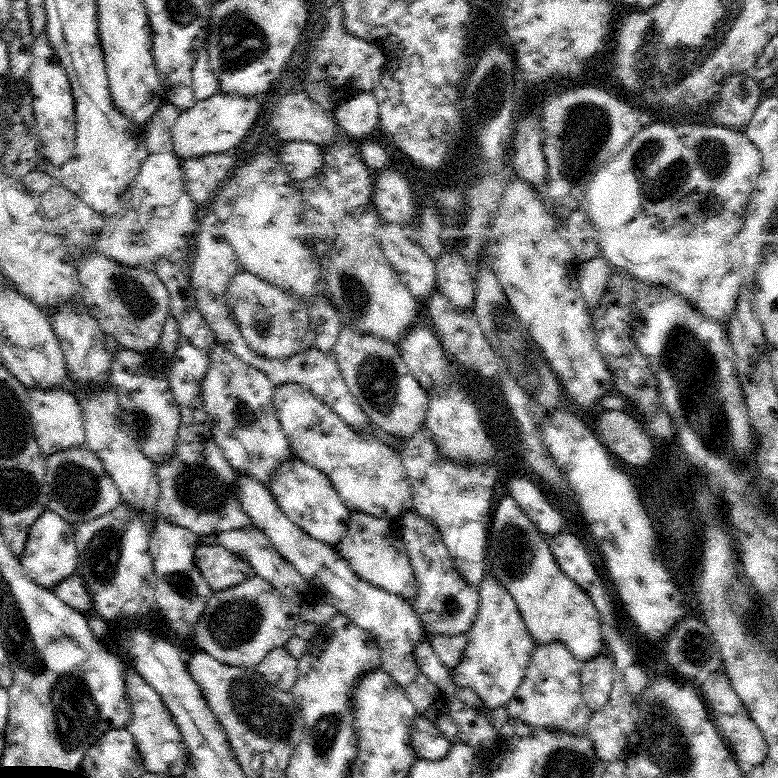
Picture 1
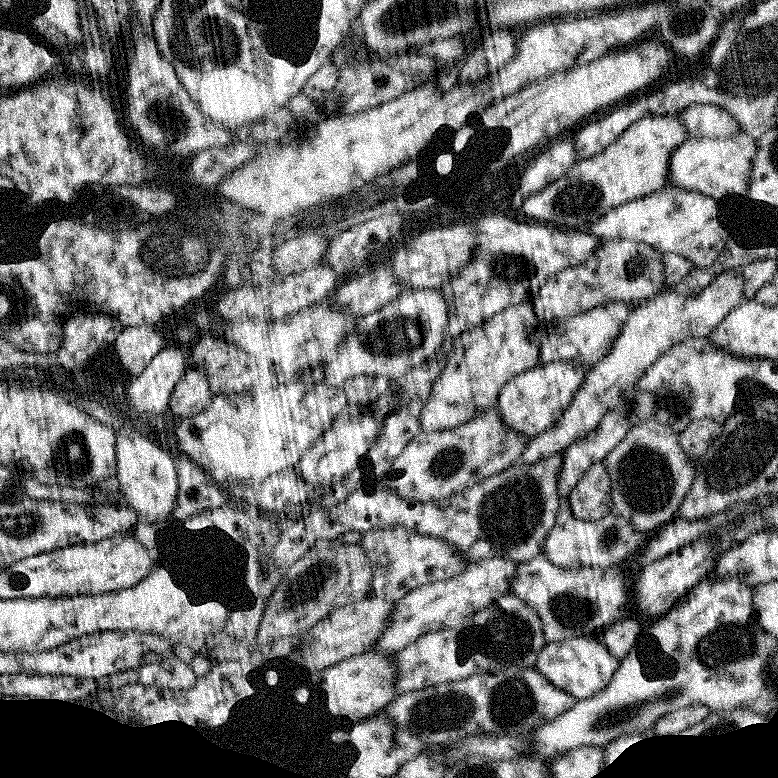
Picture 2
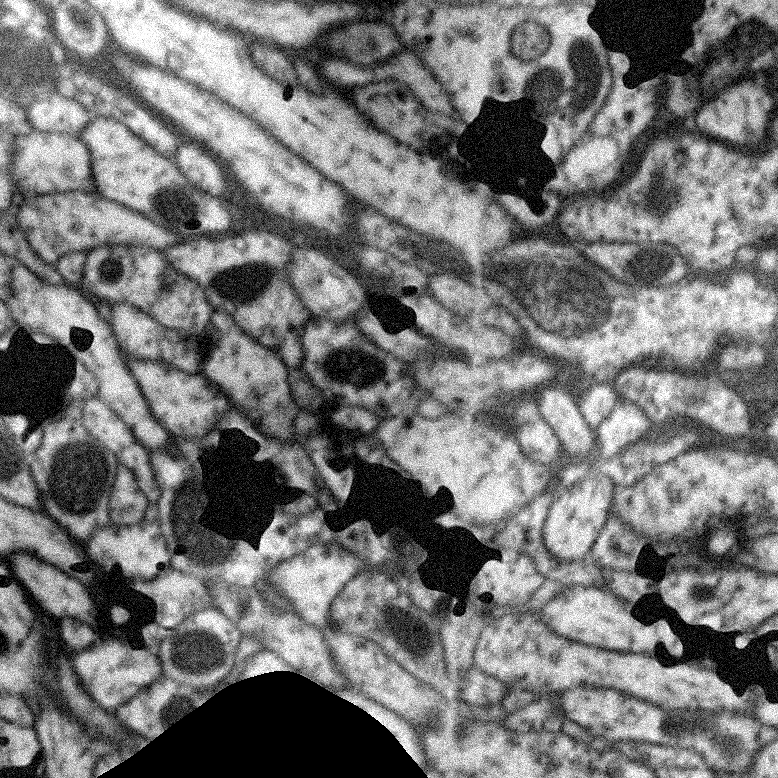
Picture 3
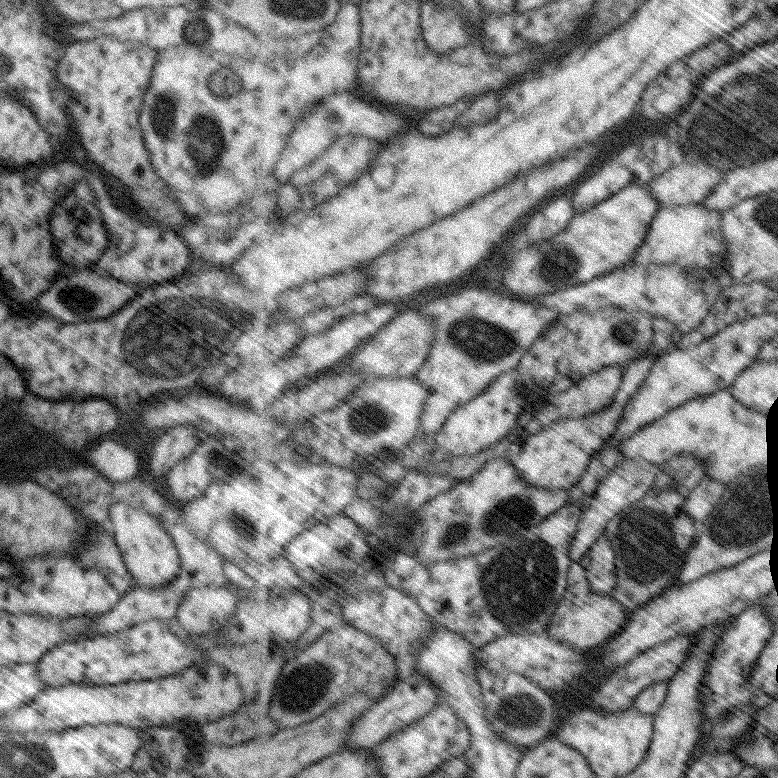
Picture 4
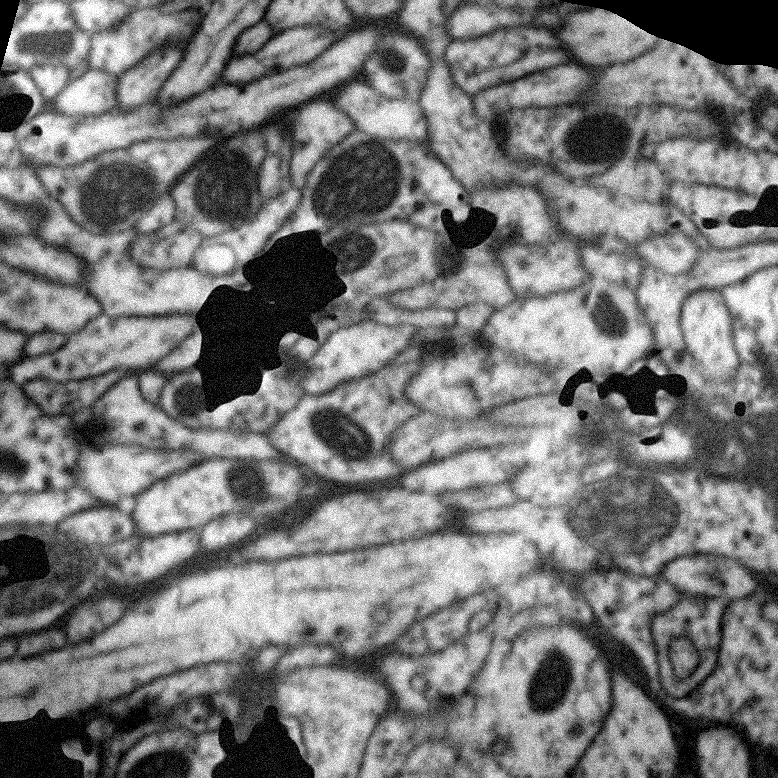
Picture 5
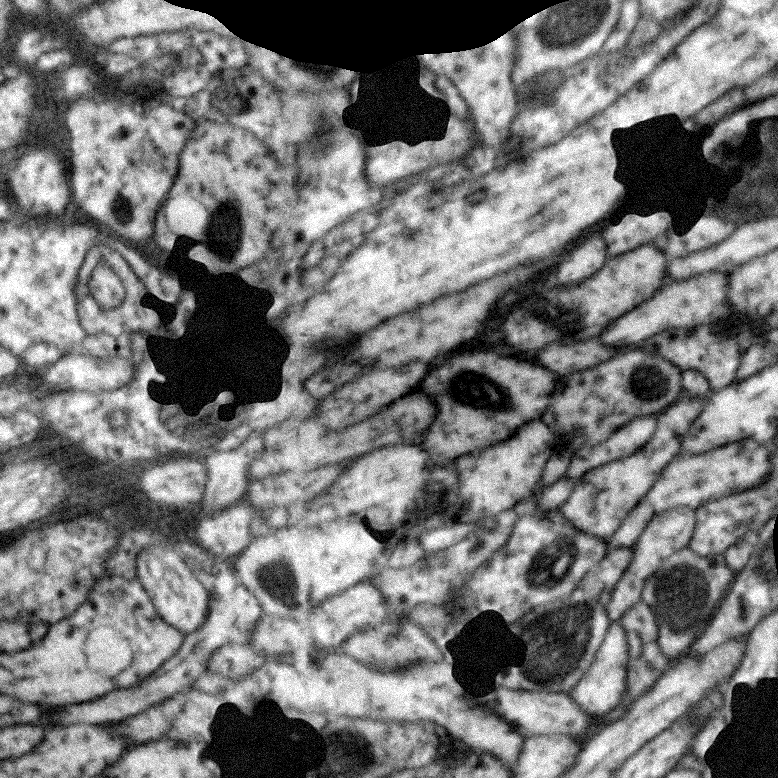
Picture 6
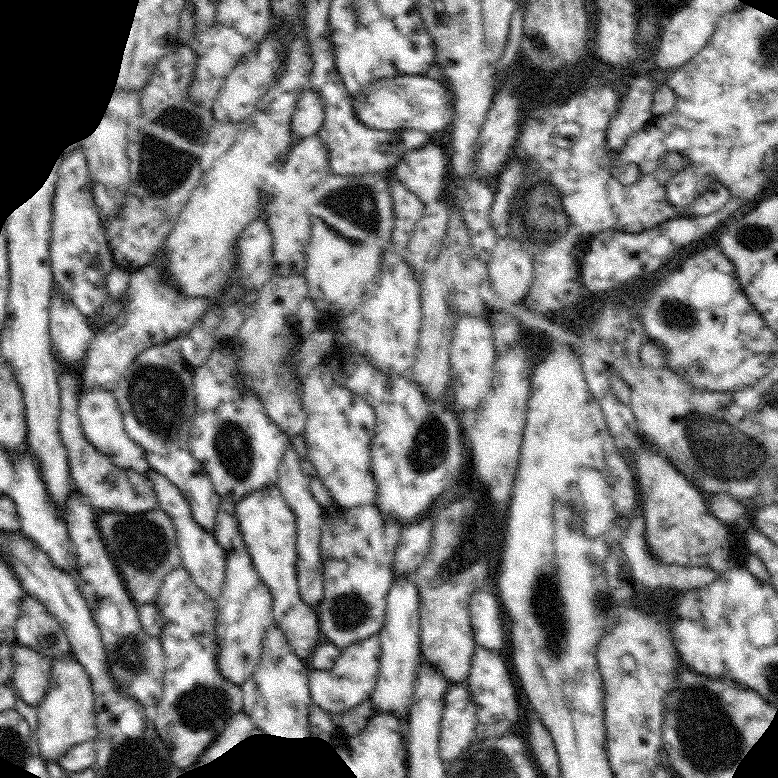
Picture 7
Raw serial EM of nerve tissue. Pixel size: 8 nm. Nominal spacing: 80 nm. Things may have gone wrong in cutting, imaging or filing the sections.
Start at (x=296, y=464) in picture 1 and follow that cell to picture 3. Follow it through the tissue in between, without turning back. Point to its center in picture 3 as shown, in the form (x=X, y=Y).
(x=182, y=402)

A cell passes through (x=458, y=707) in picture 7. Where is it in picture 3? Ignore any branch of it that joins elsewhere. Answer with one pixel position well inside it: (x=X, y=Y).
(x=55, y=114)

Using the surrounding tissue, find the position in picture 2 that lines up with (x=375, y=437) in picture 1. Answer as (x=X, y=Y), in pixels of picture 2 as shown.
(x=467, y=337)

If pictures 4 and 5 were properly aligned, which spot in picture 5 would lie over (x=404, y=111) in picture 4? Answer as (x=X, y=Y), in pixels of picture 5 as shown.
(x=341, y=668)

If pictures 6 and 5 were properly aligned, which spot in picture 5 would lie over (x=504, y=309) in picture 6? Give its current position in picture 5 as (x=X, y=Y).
(x=312, y=517)

